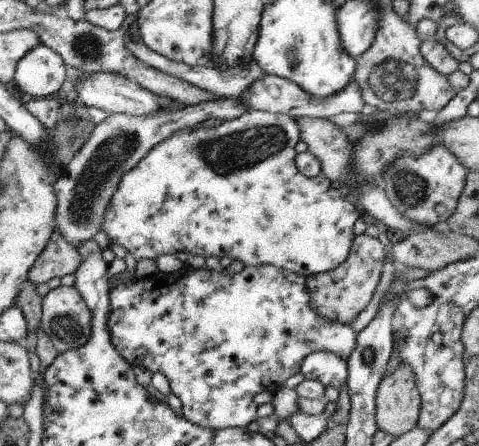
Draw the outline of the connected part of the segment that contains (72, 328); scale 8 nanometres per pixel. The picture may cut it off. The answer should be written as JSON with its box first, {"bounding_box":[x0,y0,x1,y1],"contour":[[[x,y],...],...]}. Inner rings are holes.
{"bounding_box":[40,285,90,353],"contour":[[[58,285],[44,295],[40,329],[48,336],[56,353],[82,347],[90,335],[90,311],[74,287]]]}

